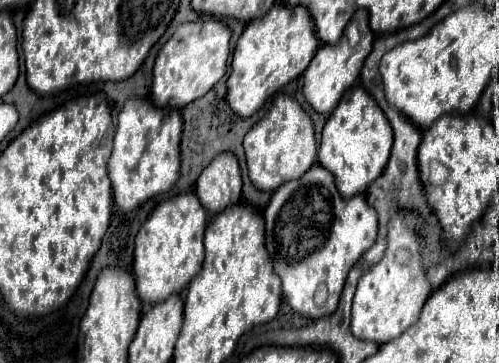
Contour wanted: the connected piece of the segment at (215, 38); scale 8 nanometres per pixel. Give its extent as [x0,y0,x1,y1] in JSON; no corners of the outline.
[151,18,231,108]

